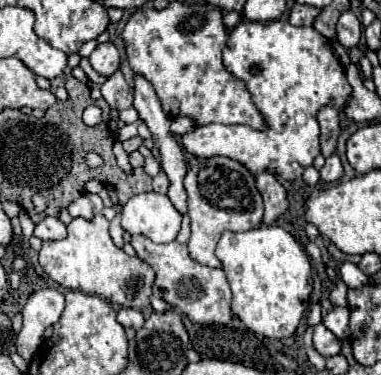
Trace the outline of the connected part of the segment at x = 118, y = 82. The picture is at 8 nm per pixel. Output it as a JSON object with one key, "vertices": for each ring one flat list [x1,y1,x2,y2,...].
{"vertices":[[116,71,114,75,110,75,104,83,90,83,88,81,88,87,90,89,98,89,102,93,102,97,106,99,106,103,110,105,110,109,126,109,126,107,132,107,132,93,130,93,130,87,122,75,122,71]]}

